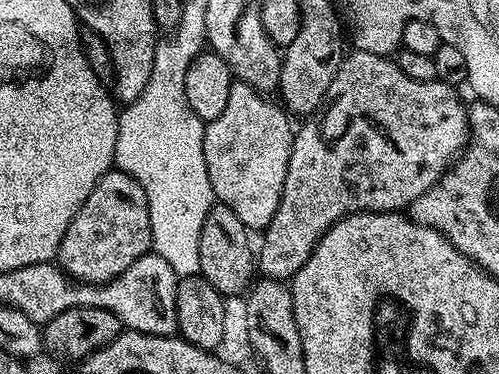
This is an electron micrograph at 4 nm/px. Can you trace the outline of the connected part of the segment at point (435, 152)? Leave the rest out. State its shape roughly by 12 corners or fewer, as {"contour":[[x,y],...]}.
{"contour":[[344,57],[295,130],[257,270],[403,212],[469,141],[460,91]]}

